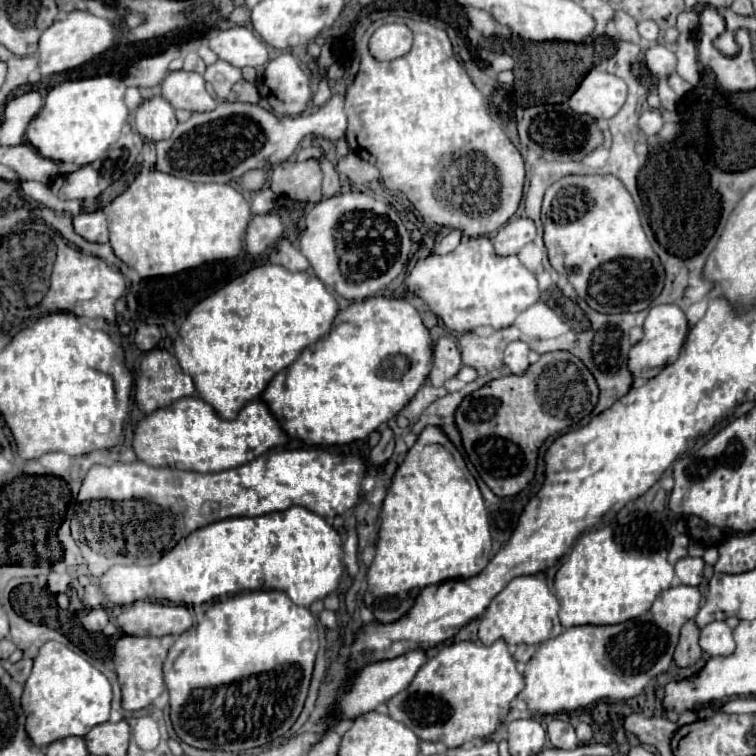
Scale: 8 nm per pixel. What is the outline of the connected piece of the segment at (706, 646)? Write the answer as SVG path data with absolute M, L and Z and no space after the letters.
M711 622L701 630L699 646L709 656L727 656L735 650L731 628L725 622Z

